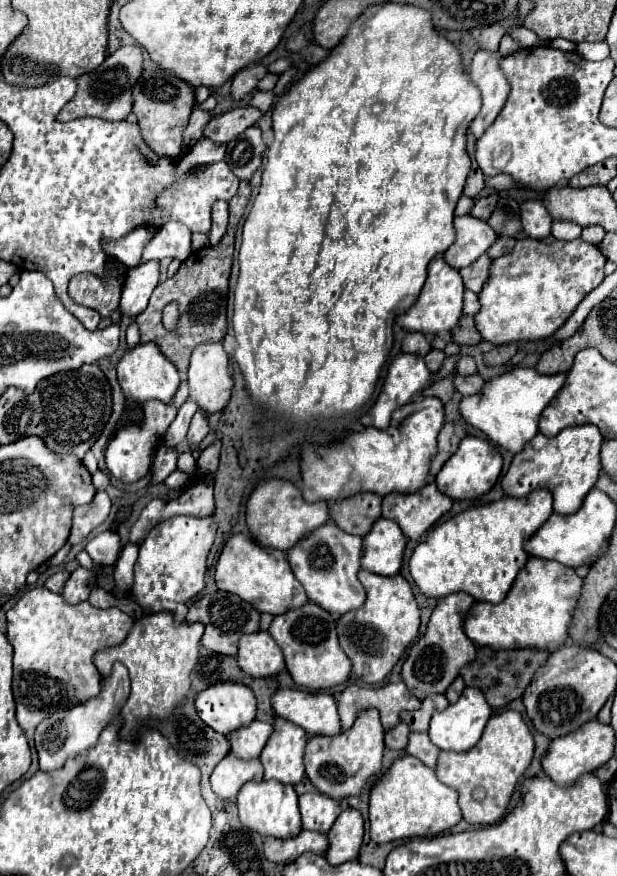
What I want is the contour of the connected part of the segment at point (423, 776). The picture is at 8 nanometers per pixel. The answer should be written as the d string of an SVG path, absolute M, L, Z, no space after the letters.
M409 754L393 760L389 770L373 784L369 794L369 834L377 844L417 836L437 836L453 828L461 818L457 792L441 784L435 776L435 770L427 768Z

